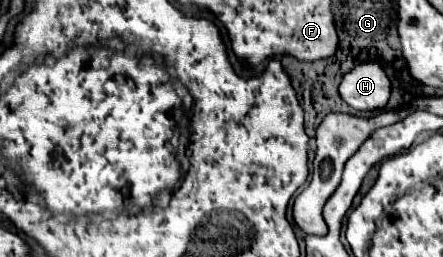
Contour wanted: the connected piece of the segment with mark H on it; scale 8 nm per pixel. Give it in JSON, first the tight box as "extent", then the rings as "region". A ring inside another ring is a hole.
{"extent":[340,60,390,112],"region":[[[378,60],[360,62],[340,82],[340,96],[358,112],[380,110],[390,98],[390,80]]]}

